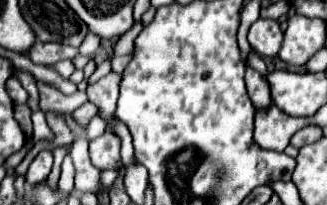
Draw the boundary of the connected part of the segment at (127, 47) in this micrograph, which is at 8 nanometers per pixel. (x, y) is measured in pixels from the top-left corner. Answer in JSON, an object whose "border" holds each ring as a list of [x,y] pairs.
{"border":[[[135,22],[135,26],[119,38],[119,42],[117,42],[115,48],[113,48],[113,54],[115,54],[115,56],[125,56],[125,54],[133,52],[133,42],[135,42],[135,38],[137,38],[137,34],[139,34],[141,30],[143,30],[143,22]]]}

